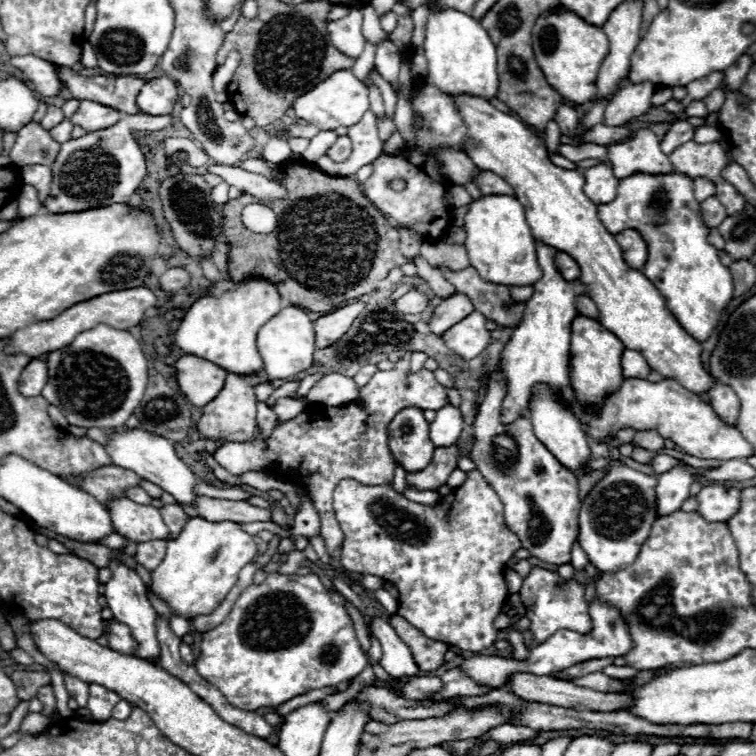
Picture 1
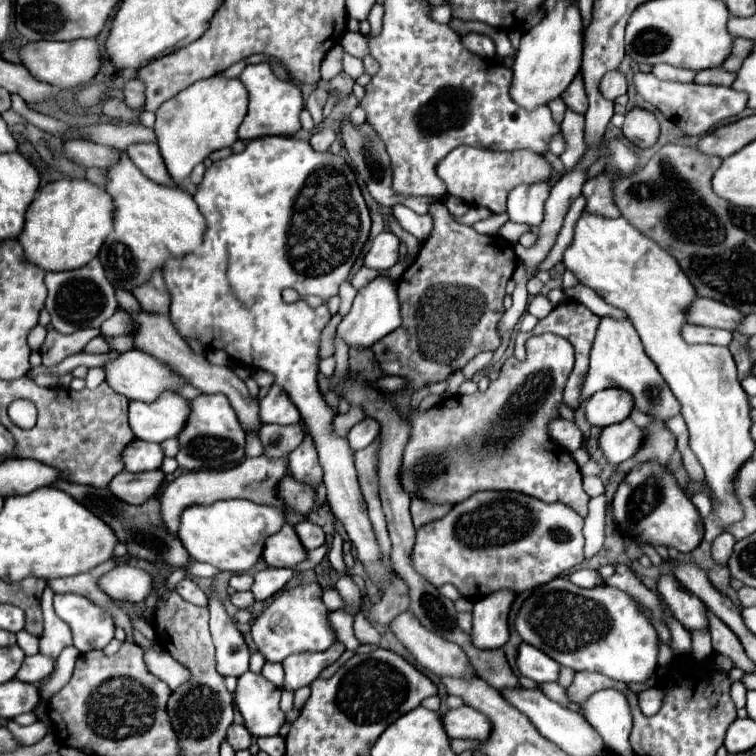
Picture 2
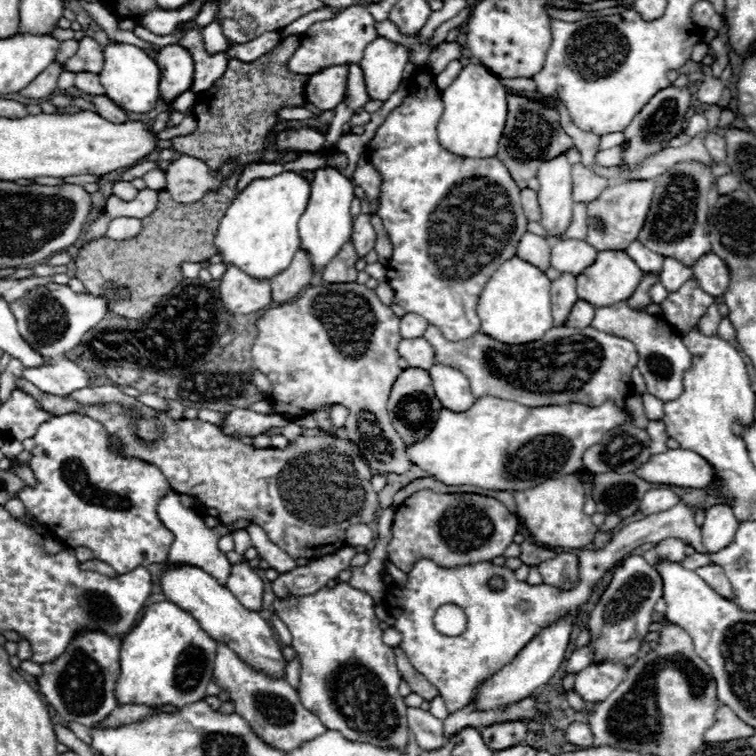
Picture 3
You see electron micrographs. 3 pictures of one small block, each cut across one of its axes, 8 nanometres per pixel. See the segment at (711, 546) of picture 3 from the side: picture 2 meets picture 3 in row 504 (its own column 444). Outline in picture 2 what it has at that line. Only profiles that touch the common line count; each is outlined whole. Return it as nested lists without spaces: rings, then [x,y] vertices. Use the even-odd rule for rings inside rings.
[[[470,706],[448,710],[442,716],[442,726],[450,738],[488,738],[488,720]]]

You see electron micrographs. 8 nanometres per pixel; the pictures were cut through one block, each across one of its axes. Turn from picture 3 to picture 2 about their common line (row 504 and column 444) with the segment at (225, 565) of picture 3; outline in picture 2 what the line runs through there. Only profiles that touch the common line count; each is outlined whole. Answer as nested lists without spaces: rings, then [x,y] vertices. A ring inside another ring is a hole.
[[[460,146],[438,162],[436,174],[446,184],[446,194],[460,198],[468,206],[484,206],[494,214],[502,214],[506,210],[506,198],[510,190],[520,184],[536,184],[550,180],[552,168],[542,156],[532,154],[530,150],[518,150],[516,154],[500,154],[494,150]]]

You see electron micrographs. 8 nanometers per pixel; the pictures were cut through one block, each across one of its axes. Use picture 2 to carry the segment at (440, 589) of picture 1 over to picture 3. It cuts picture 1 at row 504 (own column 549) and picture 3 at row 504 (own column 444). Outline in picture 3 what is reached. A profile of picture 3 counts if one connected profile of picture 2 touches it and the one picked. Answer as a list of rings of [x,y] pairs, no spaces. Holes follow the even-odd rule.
[[[420,490],[396,506],[388,560],[402,572],[410,572],[414,562],[428,558],[440,566],[462,566],[490,562],[512,544],[518,520],[498,500],[480,494],[438,494]]]

